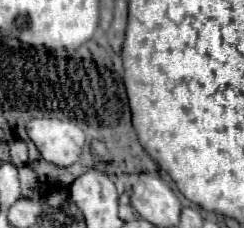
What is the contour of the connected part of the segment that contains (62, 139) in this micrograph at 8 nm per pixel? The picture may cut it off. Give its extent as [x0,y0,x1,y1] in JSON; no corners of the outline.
[27,119,85,167]

